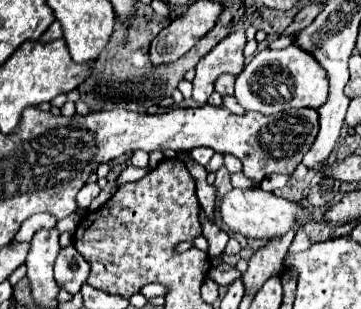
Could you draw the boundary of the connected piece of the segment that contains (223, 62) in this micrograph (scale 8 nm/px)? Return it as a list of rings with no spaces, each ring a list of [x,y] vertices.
[[[238,29],[236,33],[230,33],[218,45],[206,53],[198,65],[196,65],[196,77],[194,77],[194,101],[198,105],[204,105],[208,97],[214,91],[214,81],[222,73],[238,75],[244,69],[244,45],[246,45],[246,33],[244,29]]]

